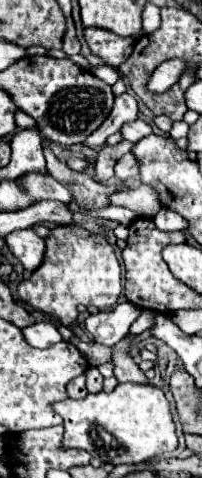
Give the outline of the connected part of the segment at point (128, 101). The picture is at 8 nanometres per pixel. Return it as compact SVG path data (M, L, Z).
M124 92L120 96L116 96L116 102L114 102L114 108L110 112L110 116L82 142L84 146L88 148L98 148L98 146L104 146L108 136L110 134L116 134L120 132L120 128L126 124L126 122L134 122L138 120L138 102L132 94Z

